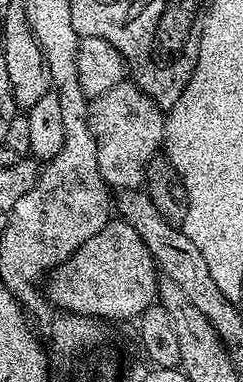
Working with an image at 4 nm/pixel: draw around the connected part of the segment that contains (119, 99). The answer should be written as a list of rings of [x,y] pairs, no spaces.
[[[124,82],[113,86],[113,90],[105,90],[105,94],[94,97],[90,101],[87,109],[87,121],[93,130],[95,141],[99,147],[99,173],[108,189],[142,189],[147,178],[149,162],[163,147],[164,109],[156,106],[153,98],[146,96],[137,85]]]

